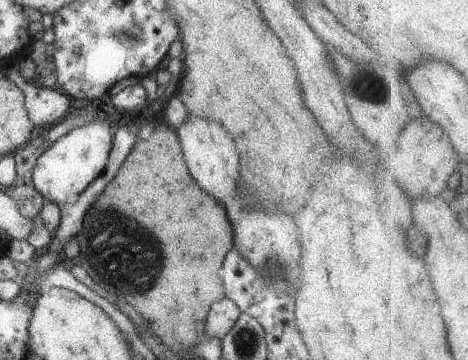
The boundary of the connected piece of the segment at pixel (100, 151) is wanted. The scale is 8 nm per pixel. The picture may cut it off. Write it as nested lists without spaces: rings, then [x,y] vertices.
[[[107,119],[75,127],[60,137],[36,160],[32,170],[35,190],[49,202],[59,205],[68,196],[81,194],[107,166],[112,148],[113,125]]]

